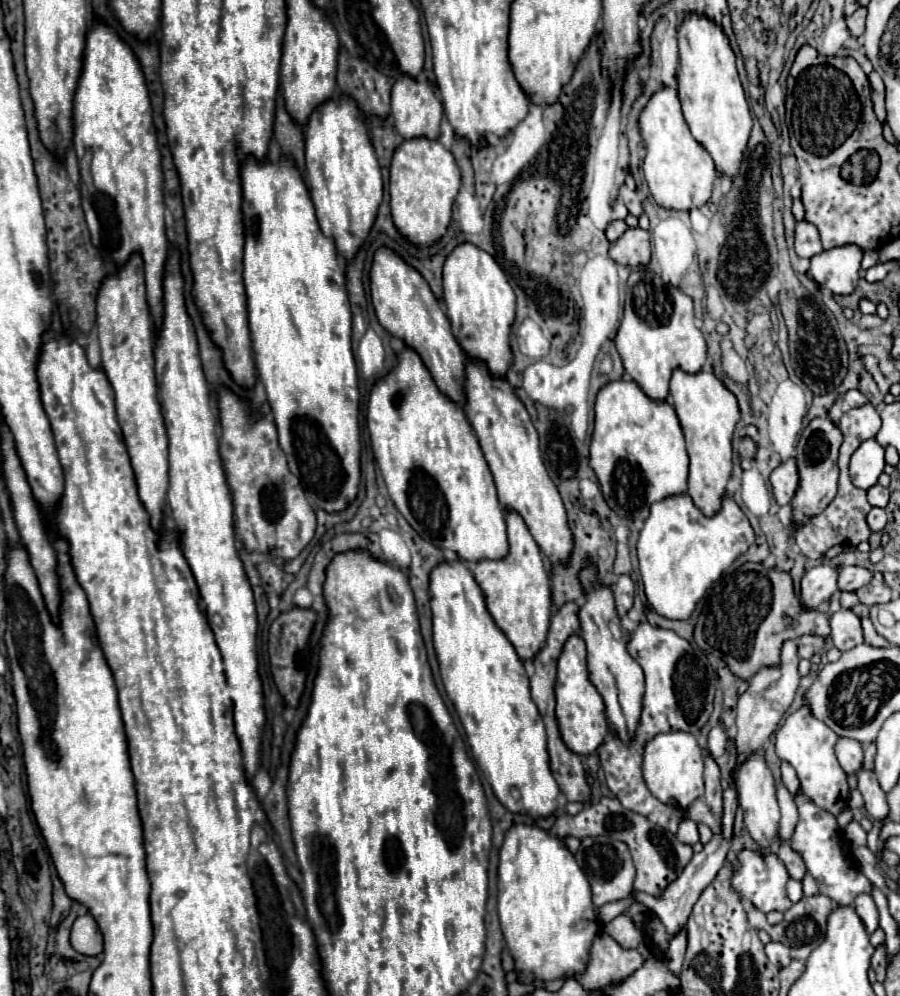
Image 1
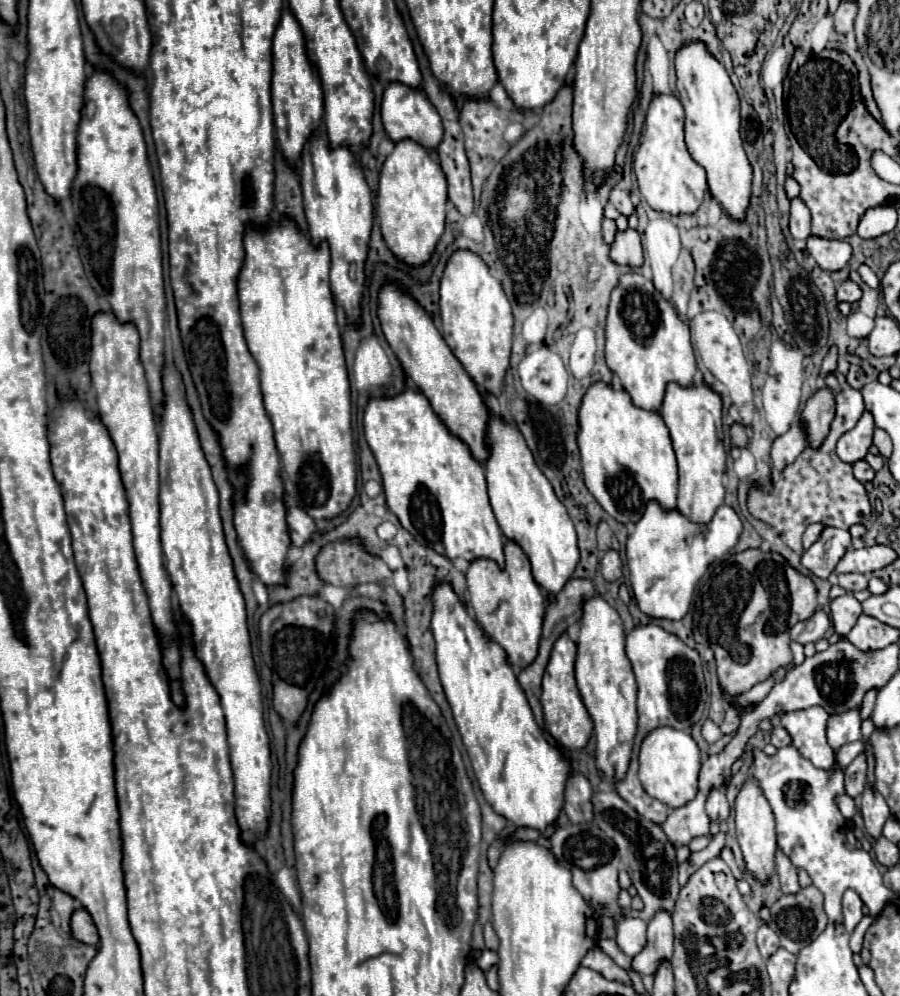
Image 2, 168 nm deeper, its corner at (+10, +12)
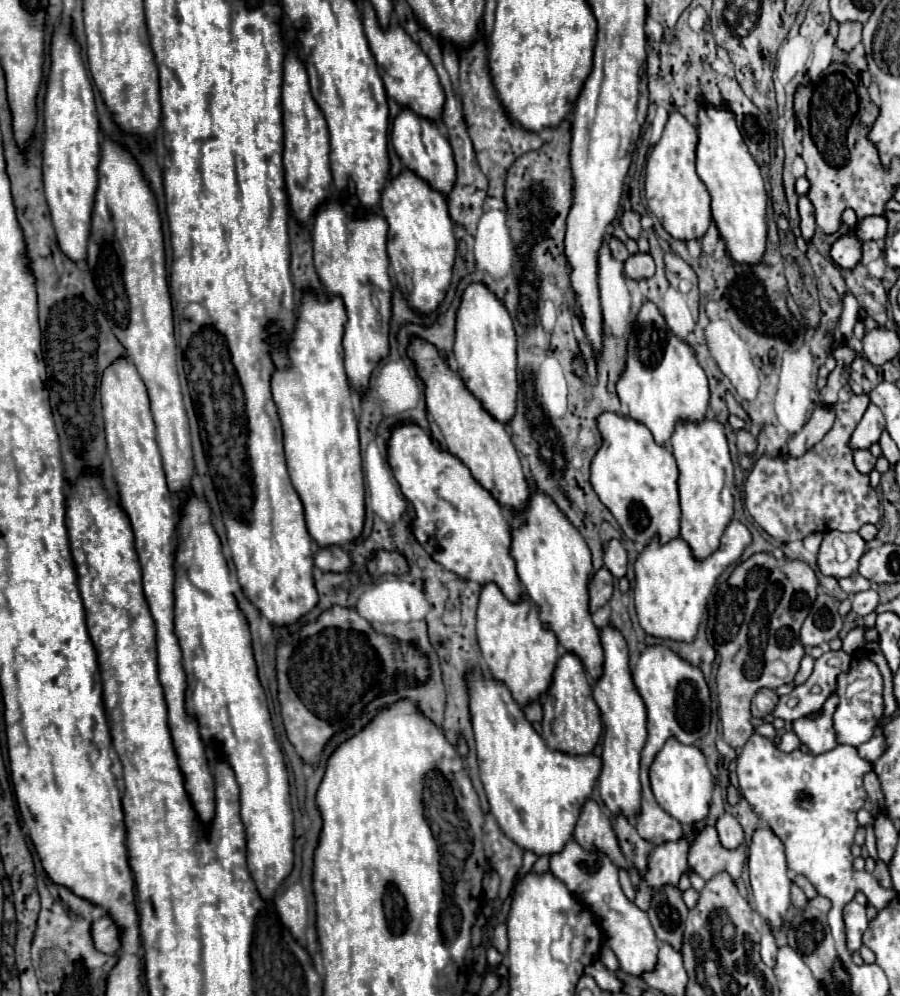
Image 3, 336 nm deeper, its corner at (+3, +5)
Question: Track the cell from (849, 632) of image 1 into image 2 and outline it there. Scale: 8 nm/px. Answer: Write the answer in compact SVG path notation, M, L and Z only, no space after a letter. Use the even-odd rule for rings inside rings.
M850 592L830 602L830 620L834 632L840 636L848 636L860 614L862 614L862 606Z

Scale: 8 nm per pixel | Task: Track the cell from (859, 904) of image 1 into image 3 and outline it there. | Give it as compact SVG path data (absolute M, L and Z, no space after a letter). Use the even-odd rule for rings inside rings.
M849 901L845 905L843 917L845 917L847 949L849 949L849 953L855 953L861 947L861 937L863 937L863 933L867 929L867 923L869 923L869 919L865 915L865 907L859 905L857 901Z

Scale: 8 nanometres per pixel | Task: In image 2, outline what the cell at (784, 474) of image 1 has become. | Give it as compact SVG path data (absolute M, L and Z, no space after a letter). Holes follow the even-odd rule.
M800 424L792 426L790 432L786 432L786 436L778 436L770 452L774 472L780 474L788 464L792 464L800 456L804 448L806 448L806 434L802 432Z

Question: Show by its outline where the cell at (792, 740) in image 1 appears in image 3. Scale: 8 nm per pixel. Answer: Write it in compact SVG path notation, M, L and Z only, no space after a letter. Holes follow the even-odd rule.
M833 693L825 705L819 717L801 717L793 723L793 731L795 735L801 739L803 745L807 745L811 749L811 753L819 755L819 753L827 753L831 751L837 741L835 741L835 731L833 731L833 711L839 703L839 697Z

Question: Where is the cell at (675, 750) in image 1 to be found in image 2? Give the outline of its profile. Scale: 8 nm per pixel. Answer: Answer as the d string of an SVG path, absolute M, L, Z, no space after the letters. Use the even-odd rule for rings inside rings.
M670 726L654 728L644 740L638 754L638 776L644 786L644 790L656 798L668 804L670 808L678 808L686 802L690 802L698 792L698 772L700 772L700 750L698 744L692 740L692 736L684 730L676 730Z

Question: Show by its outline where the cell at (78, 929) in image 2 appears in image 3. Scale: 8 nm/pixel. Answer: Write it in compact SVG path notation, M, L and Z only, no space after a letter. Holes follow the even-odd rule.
M109 915L101 917L99 921L93 923L93 941L95 941L95 947L101 953L107 953L107 955L117 953L121 949L121 929L119 929L119 925Z

